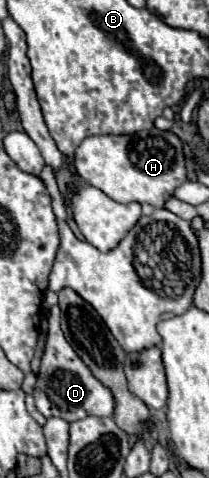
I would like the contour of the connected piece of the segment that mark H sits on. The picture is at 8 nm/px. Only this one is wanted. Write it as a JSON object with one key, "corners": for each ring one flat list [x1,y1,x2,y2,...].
{"corners":[[151,128,151,132,135,132,131,136,87,136,77,146,73,164,83,184,99,188,111,200,121,204,147,202,163,206,187,176,181,140,173,132,161,132,157,128]]}

